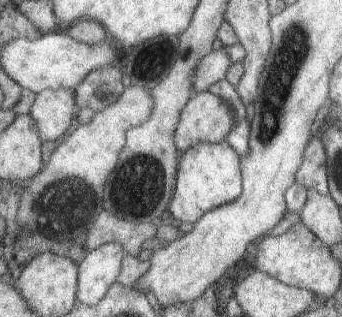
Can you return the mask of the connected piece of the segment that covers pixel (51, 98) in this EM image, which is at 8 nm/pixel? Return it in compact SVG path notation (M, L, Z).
M61 88L61 90L45 90L37 94L31 114L37 118L41 126L41 136L45 138L45 144L51 148L51 144L57 138L65 136L75 116L79 116L77 90Z

